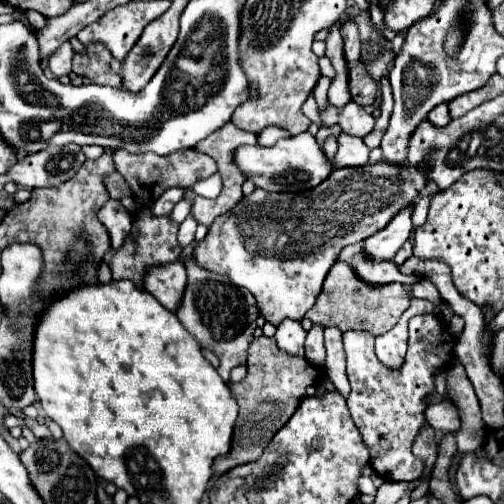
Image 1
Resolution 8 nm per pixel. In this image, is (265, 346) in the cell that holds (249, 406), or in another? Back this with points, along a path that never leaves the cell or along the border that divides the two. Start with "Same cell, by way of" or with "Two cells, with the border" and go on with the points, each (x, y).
Same cell, by way of (258, 377)

